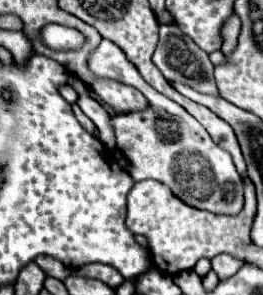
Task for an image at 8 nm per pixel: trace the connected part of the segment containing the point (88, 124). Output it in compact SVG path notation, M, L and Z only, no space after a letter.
M77 103L72 105L72 111L74 112L76 118L78 118L78 122L80 122L80 124L82 124L82 126L84 126L84 128L86 128L86 130L90 132L90 134L98 134L98 130L96 130L96 126L92 124L92 120L90 120L90 118L88 118L88 116L86 116L86 114L82 112L82 110L77 105Z

